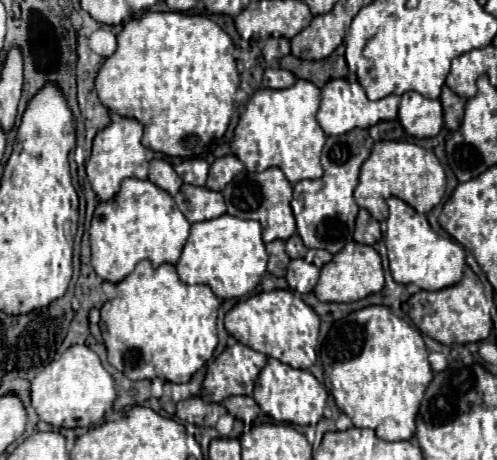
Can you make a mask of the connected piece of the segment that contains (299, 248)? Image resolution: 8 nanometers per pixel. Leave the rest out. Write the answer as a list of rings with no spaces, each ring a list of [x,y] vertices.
[[[294,234],[286,240],[286,252],[290,258],[304,258],[306,256],[306,246],[302,244],[298,234]]]

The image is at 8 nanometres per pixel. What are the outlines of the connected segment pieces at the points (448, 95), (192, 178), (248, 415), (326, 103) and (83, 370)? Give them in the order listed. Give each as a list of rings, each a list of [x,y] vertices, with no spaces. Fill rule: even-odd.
[[[444,86],[442,94],[440,94],[440,102],[444,108],[444,124],[450,130],[456,130],[460,126],[462,116],[464,116],[464,98],[460,98],[448,86]]]
[[[190,158],[190,160],[182,160],[176,166],[176,172],[184,182],[194,184],[194,186],[204,186],[206,178],[208,178],[208,164],[206,164],[206,160]]]
[[[230,396],[230,398],[226,398],[222,404],[226,406],[226,410],[228,410],[234,418],[242,420],[245,425],[252,425],[254,418],[256,418],[258,412],[260,412],[260,406],[254,402],[252,396]]]
[[[336,78],[336,80],[330,80],[324,84],[322,102],[320,102],[320,110],[318,110],[316,118],[326,136],[336,136],[336,134],[350,132],[354,128],[370,128],[370,126],[378,124],[380,120],[396,120],[398,102],[400,102],[400,98],[396,94],[390,94],[390,96],[384,96],[384,98],[372,102],[372,100],[368,100],[364,88],[358,82],[350,82],[346,78]]]
[[[78,344],[70,346],[58,360],[50,362],[36,376],[36,380],[32,380],[30,390],[32,406],[36,408],[38,416],[54,428],[78,428],[98,424],[116,400],[112,374],[102,366],[94,350]]]

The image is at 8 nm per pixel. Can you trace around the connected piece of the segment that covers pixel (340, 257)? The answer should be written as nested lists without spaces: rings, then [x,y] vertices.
[[[348,242],[334,258],[322,266],[320,280],[314,288],[314,294],[320,302],[354,302],[366,298],[384,288],[384,270],[380,262],[380,254],[368,246],[358,242]]]

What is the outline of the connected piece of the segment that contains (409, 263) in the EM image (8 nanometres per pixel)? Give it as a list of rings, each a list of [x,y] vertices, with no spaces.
[[[400,198],[386,200],[390,216],[388,216],[387,230],[384,242],[390,258],[390,272],[392,278],[400,284],[416,284],[422,290],[442,290],[456,282],[460,282],[466,267],[466,253],[463,246],[456,240],[440,238],[426,220],[424,214],[418,214],[412,206],[408,206]]]

